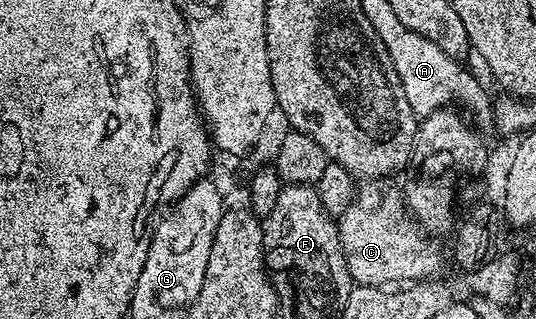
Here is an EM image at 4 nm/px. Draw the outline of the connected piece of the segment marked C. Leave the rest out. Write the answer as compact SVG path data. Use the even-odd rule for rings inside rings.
M364 186L355 193L354 199L339 213L336 229L348 275L357 285L385 287L408 284L431 279L439 273L442 262L439 243L429 240L423 229L413 224L401 201L384 196L376 186Z

